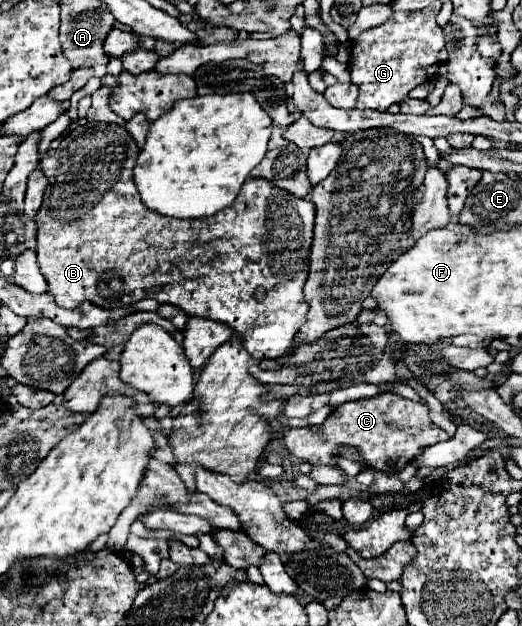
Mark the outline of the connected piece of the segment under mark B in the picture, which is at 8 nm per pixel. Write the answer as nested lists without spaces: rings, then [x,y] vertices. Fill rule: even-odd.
[[[100,124],[100,126],[82,126],[74,128],[70,134],[62,136],[60,144],[56,150],[50,150],[48,156],[40,160],[40,168],[48,178],[48,186],[44,190],[44,202],[38,214],[34,216],[34,222],[38,224],[38,236],[36,236],[36,254],[38,254],[38,264],[40,272],[44,274],[48,282],[48,292],[54,294],[54,300],[62,308],[72,308],[82,304],[84,300],[102,306],[102,308],[122,308],[128,304],[136,304],[142,298],[154,298],[160,304],[174,304],[182,308],[188,316],[200,316],[200,318],[210,318],[228,324],[242,340],[246,350],[254,358],[280,358],[292,348],[294,334],[302,328],[308,304],[302,296],[302,286],[306,280],[306,258],[310,254],[310,238],[312,238],[312,228],[314,228],[314,204],[308,198],[298,198],[294,194],[288,194],[286,190],[274,186],[270,180],[264,178],[248,178],[242,184],[242,190],[238,198],[226,206],[226,210],[220,210],[214,214],[214,218],[166,218],[162,214],[156,214],[150,210],[146,204],[142,204],[138,196],[138,188],[132,178],[132,170],[136,164],[136,158],[140,154],[140,148],[136,146],[134,138],[126,132],[124,126],[118,124]]]

